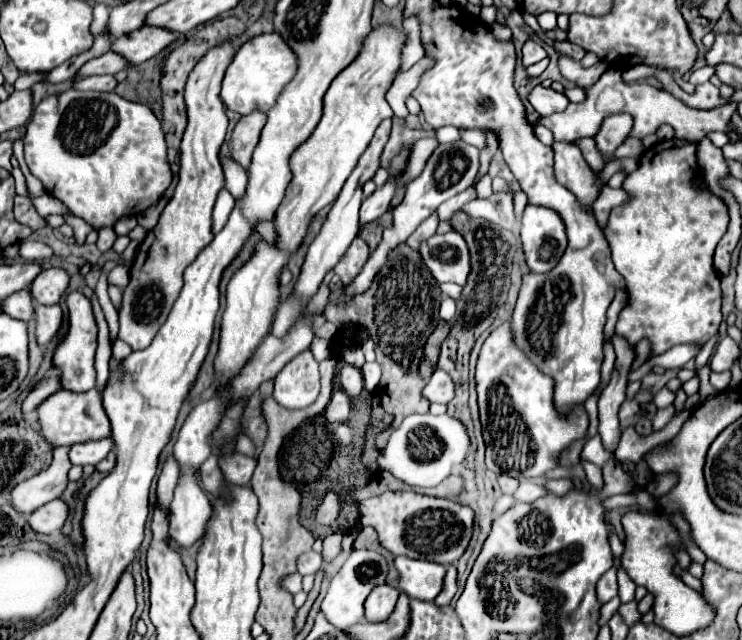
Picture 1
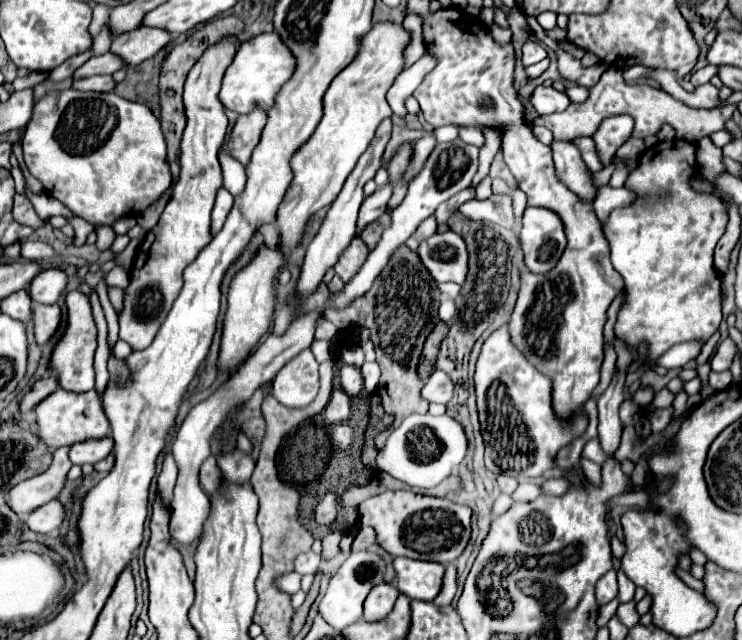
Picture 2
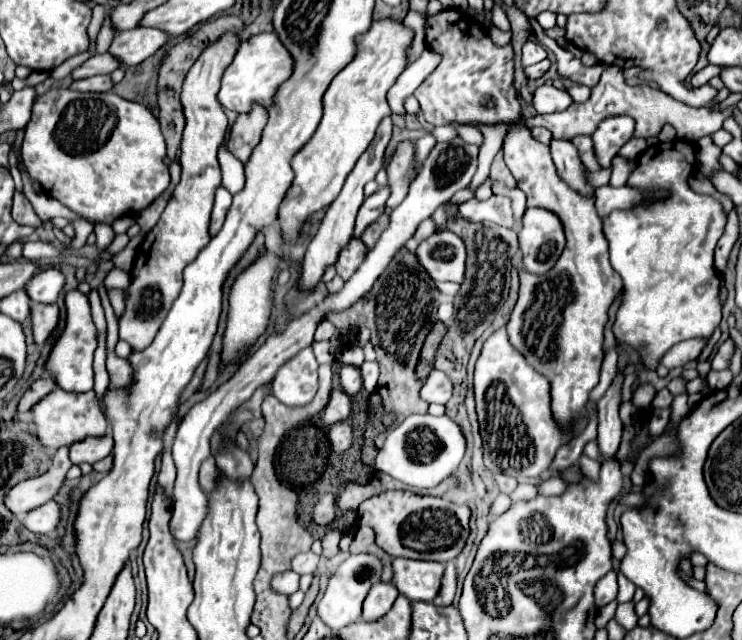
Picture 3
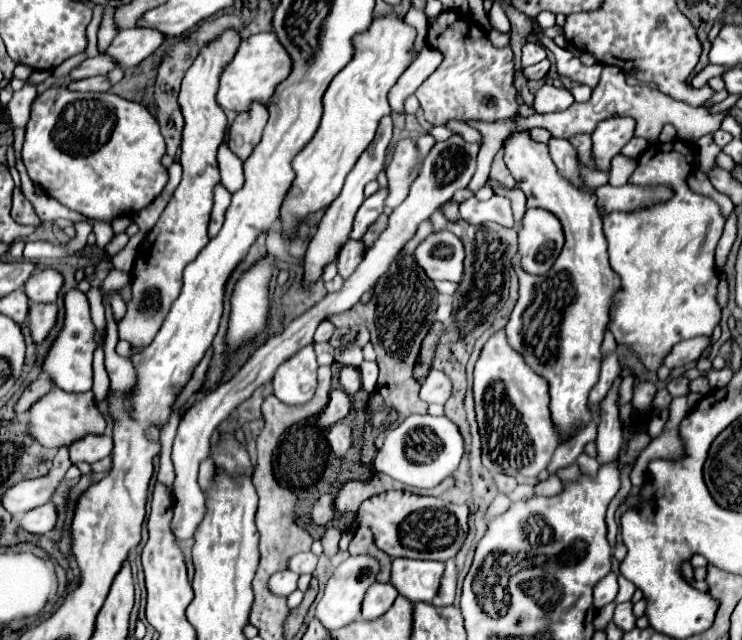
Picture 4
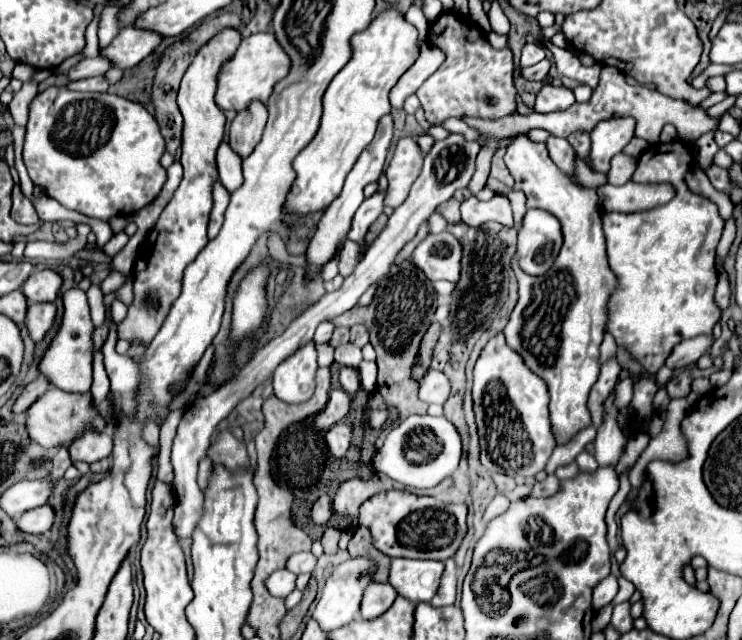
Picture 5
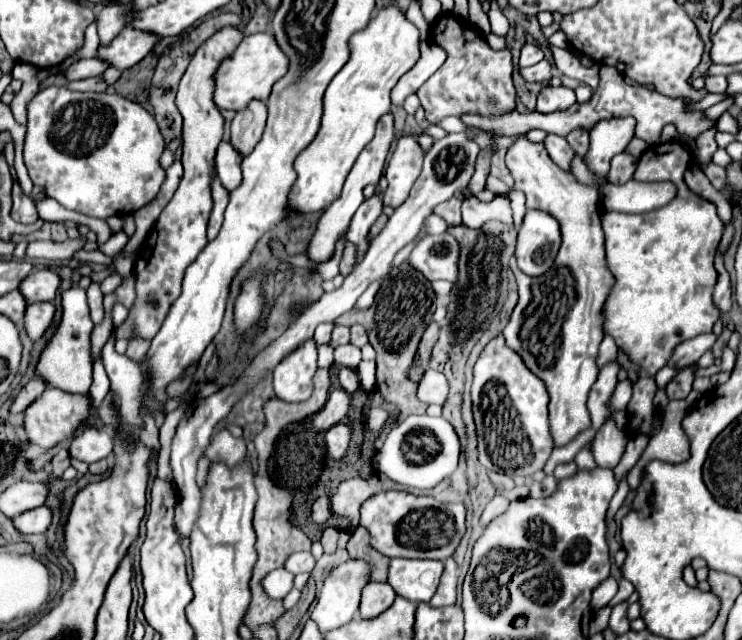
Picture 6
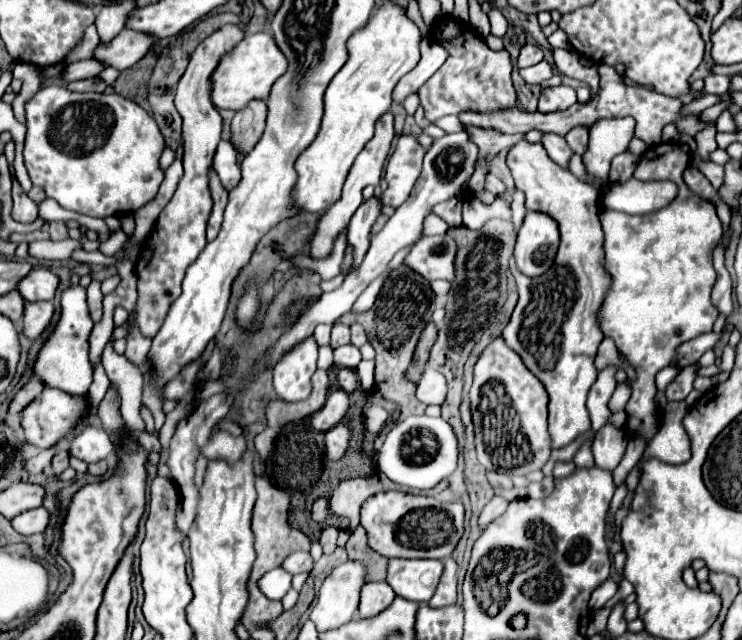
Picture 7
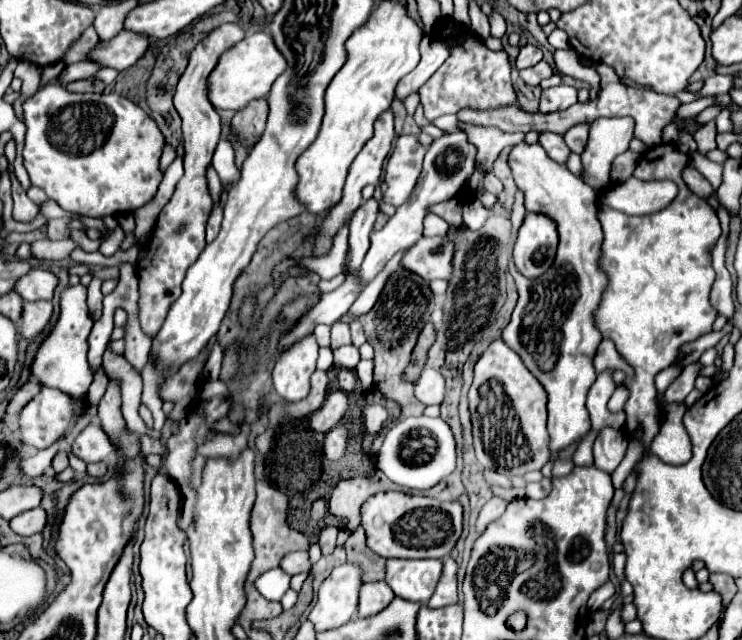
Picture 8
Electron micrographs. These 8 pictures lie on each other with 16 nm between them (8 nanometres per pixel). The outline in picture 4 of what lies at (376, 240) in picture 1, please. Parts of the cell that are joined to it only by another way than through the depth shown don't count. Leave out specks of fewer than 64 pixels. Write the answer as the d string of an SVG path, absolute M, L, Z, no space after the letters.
M382 214L375 223L373 223L363 236L363 243L366 247L370 248L373 246L374 242L377 240L381 231L384 230L388 225L388 216Z

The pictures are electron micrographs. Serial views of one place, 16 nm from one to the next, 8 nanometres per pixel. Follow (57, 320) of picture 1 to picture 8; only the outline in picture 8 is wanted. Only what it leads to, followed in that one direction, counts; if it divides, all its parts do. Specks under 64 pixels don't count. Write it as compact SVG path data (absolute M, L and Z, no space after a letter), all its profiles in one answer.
M26 302L22 312L22 336L34 340L52 318L52 302Z

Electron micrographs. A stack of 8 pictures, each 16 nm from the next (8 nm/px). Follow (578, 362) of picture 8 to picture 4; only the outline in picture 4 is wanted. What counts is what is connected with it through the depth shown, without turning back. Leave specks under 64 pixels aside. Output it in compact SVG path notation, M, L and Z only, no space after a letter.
M514 130L508 134L504 140L504 160L506 166L510 168L516 188L520 188L526 198L528 198L528 208L544 208L552 214L556 214L562 222L566 244L562 254L558 256L556 264L552 270L548 270L542 276L532 276L524 272L522 268L516 266L518 280L520 280L520 298L516 302L516 308L510 316L510 322L506 324L506 334L508 342L514 350L518 350L526 362L548 380L550 384L550 410L552 410L552 420L556 428L560 430L562 436L572 436L580 424L590 422L590 412L586 408L588 404L588 394L598 382L600 374L600 362L602 362L602 338L604 338L604 328L608 324L608 308L614 292L620 288L620 278L612 272L612 266L608 264L608 244L602 234L602 218L598 216L596 210L596 194L590 192L580 192L574 186L570 186L556 170L548 146L540 144L530 138L530 132Z

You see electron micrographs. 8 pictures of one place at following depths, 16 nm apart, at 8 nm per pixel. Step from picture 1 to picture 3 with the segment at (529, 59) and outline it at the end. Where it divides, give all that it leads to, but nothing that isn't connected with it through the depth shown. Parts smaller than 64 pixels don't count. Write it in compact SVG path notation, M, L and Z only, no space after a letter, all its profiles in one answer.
M528 40L528 42L524 44L524 48L522 48L522 66L524 66L524 68L526 68L526 66L532 66L532 64L544 60L544 58L546 58L546 50L544 50L538 42Z

